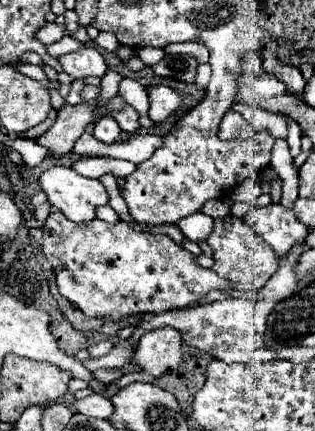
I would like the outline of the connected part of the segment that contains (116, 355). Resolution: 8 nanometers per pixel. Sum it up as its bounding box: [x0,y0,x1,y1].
[82,342,138,372]

